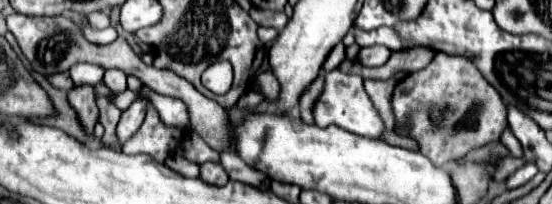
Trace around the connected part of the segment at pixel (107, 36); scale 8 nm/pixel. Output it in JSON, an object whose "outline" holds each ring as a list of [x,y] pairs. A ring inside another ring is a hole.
{"outline":[[[83,19],[83,21],[79,23],[79,31],[81,31],[81,35],[85,35],[85,39],[89,39],[89,43],[93,43],[93,45],[109,45],[109,43],[113,43],[115,37],[117,37],[115,27],[109,25],[109,27],[105,27],[105,29],[95,29],[93,25],[89,25],[87,19]]]}

